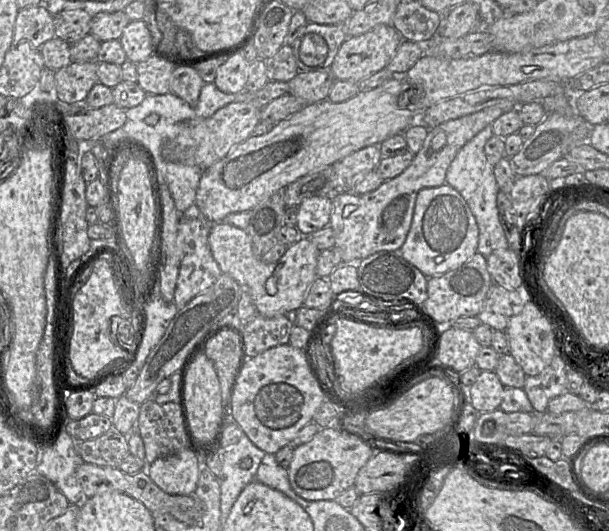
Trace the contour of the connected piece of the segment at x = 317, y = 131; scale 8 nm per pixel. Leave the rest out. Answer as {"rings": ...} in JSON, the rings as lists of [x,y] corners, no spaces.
{"rings":[[[394,75],[379,87],[359,91],[345,102],[325,99],[305,105],[278,122],[270,132],[251,135],[203,171],[195,201],[201,215],[212,222],[221,222],[230,213],[250,211],[300,177],[331,166],[364,147],[380,145],[386,139],[404,133],[422,113],[398,106],[400,94],[410,88],[405,75]]]}

